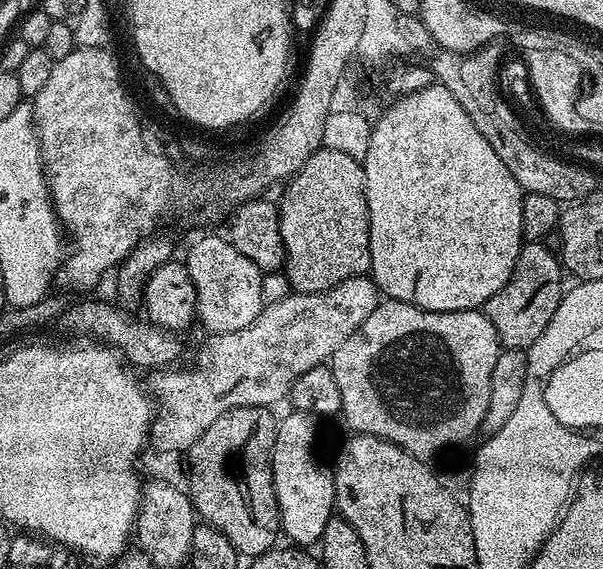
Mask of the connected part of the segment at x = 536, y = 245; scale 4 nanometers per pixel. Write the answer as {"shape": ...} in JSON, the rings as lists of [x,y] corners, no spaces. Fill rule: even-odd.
{"shape":[[[525,241],[522,244],[511,279],[507,279],[505,286],[495,291],[495,295],[491,295],[489,302],[483,306],[505,349],[527,350],[543,334],[547,323],[551,323],[551,315],[555,315],[555,307],[559,307],[561,302],[561,273],[563,266],[558,254],[545,241]]]}

